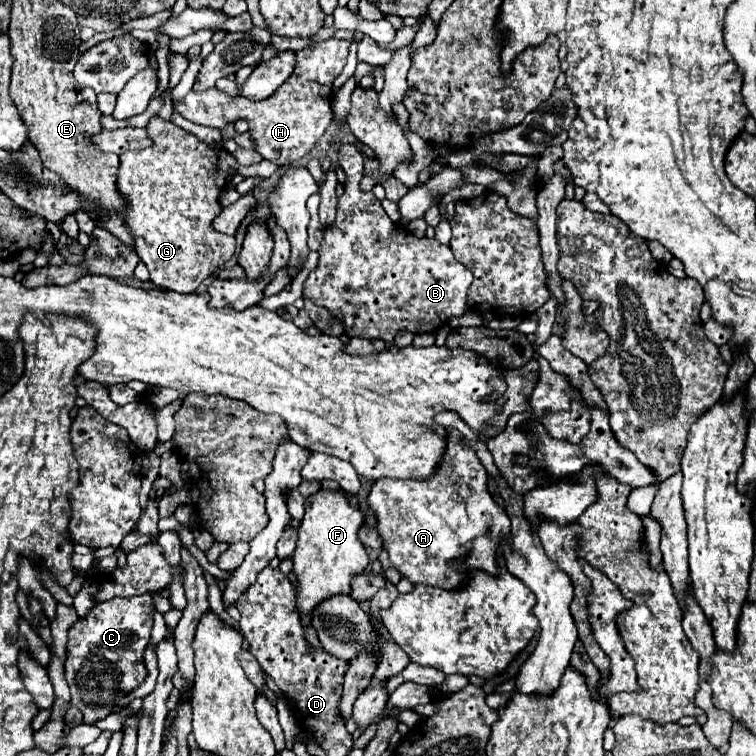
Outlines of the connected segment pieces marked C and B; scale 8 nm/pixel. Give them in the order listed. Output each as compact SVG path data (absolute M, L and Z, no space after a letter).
M151 594L113 598L97 602L87 618L71 626L65 680L71 688L71 704L83 712L87 724L109 716L111 708L145 680L147 668L143 664L143 652L149 642L153 614L155 602Z
M341 144L339 164L347 176L343 184L345 192L337 198L335 222L323 228L323 240L317 250L319 262L305 280L303 294L315 306L327 308L337 320L341 320L345 334L383 340L387 350L395 346L395 336L399 332L433 332L451 318L463 316L467 312L467 288L471 284L471 272L455 260L449 246L437 242L435 238L417 238L405 226L393 224L373 192L363 192L359 188L363 178L363 154L355 144Z

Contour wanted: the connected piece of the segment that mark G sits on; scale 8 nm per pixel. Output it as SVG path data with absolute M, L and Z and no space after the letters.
M159 116L149 122L147 134L153 140L151 148L121 154L117 188L125 198L123 222L133 236L141 262L149 268L151 282L179 294L191 294L205 278L223 268L235 252L235 236L211 230L213 218L221 212L219 194L227 184L227 176L239 172L269 178L277 166L267 160L247 168L239 166L223 148L213 150Z

